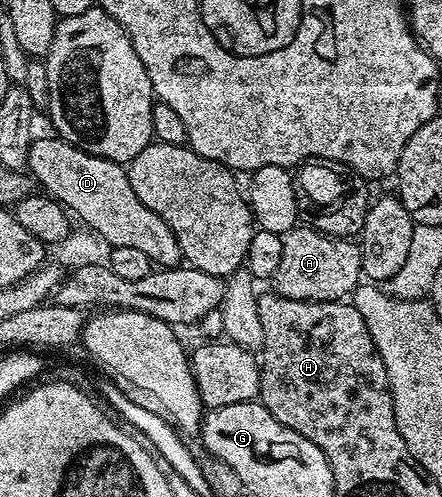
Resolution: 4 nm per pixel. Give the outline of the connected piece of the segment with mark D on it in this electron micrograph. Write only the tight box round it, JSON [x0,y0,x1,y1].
[26,135,182,268]

